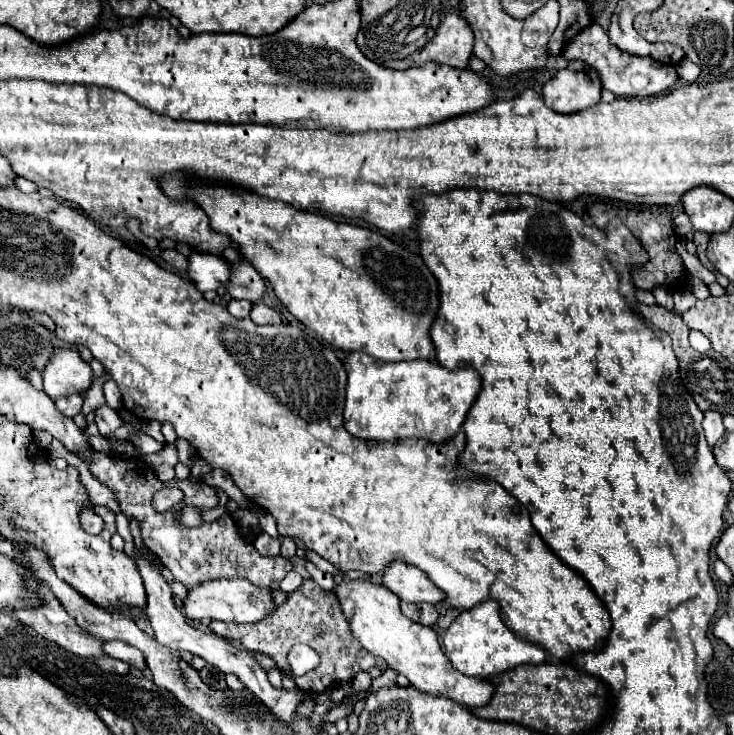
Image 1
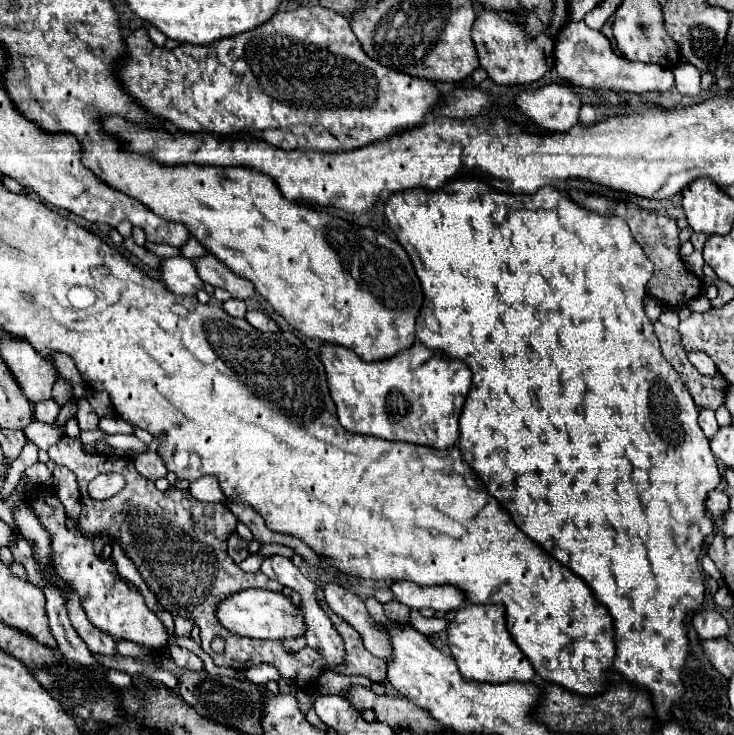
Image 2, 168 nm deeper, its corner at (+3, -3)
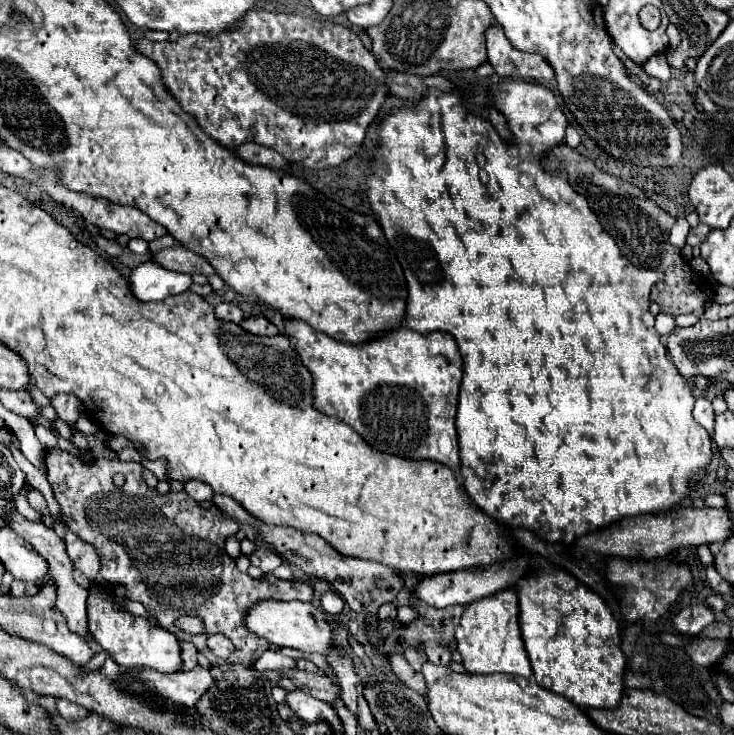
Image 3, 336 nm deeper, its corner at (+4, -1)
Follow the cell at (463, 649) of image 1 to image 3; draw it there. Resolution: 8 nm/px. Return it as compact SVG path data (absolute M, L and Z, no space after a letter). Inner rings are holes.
M514 588L502 590L494 596L476 600L466 606L462 620L456 628L458 652L462 654L464 668L472 674L516 674L530 678L532 666L524 648L520 632L520 608Z

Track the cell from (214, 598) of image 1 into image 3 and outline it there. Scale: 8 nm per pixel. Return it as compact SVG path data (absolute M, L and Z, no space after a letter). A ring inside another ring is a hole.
M264 600L252 606L246 612L246 626L254 634L266 638L270 644L276 644L280 648L296 648L306 654L328 654L330 646L334 644L334 630L330 622L326 620L324 612L320 608L314 608L310 602L276 602L276 600Z

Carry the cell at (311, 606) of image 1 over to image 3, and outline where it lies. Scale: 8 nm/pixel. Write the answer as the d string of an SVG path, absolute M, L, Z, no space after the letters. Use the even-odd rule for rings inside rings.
M50 448L44 462L46 478L56 502L60 504L64 524L78 534L80 540L96 548L102 578L124 586L126 598L148 598L144 606L150 614L154 614L156 622L174 632L178 640L194 642L212 666L222 664L222 660L210 654L206 638L194 638L178 630L174 626L176 618L200 616L206 624L208 636L224 634L232 640L234 652L226 662L250 668L268 650L268 642L244 628L246 610L266 598L312 602L312 588L306 582L278 580L272 574L262 580L254 580L246 572L240 572L236 562L224 550L226 538L238 532L236 520L224 516L216 506L202 510L184 490L168 492L164 496L158 494L146 486L142 466L138 462L98 458L92 464L86 464L78 456L60 448ZM116 472L126 476L122 488L112 482Z

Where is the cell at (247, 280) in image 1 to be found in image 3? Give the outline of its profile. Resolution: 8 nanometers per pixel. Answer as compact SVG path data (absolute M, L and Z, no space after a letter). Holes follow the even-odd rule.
M174 246L174 248L164 248L156 254L150 256L152 262L160 264L166 270L174 270L174 272L184 272L184 274L204 274L204 276L212 276L216 274L212 270L212 266L208 264L208 260L200 258L194 252L188 252L182 246Z

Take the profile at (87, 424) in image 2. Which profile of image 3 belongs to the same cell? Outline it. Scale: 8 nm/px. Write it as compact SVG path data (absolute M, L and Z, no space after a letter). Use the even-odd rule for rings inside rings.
M56 394L52 398L52 406L54 406L58 418L62 418L68 424L74 424L78 420L78 416L82 414L80 400L74 394Z

